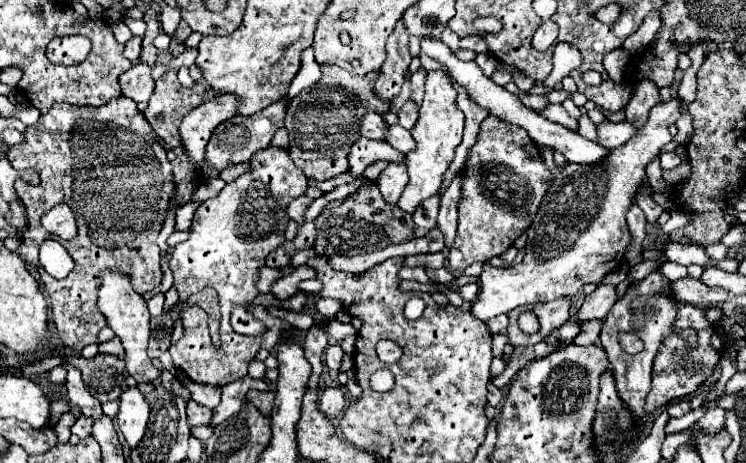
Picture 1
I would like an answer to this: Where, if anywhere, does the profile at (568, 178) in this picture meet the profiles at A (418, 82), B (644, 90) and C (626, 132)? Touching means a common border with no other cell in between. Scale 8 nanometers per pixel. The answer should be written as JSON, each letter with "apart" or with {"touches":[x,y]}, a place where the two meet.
{"A":"apart","B":{"touches":[648,116]},"C":{"touches":[624,143]}}

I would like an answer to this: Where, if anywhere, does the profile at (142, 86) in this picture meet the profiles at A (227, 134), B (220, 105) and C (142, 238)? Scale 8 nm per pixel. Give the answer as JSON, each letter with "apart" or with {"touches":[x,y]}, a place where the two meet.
{"A":"apart","B":"apart","C":{"touches":[129,98]}}

